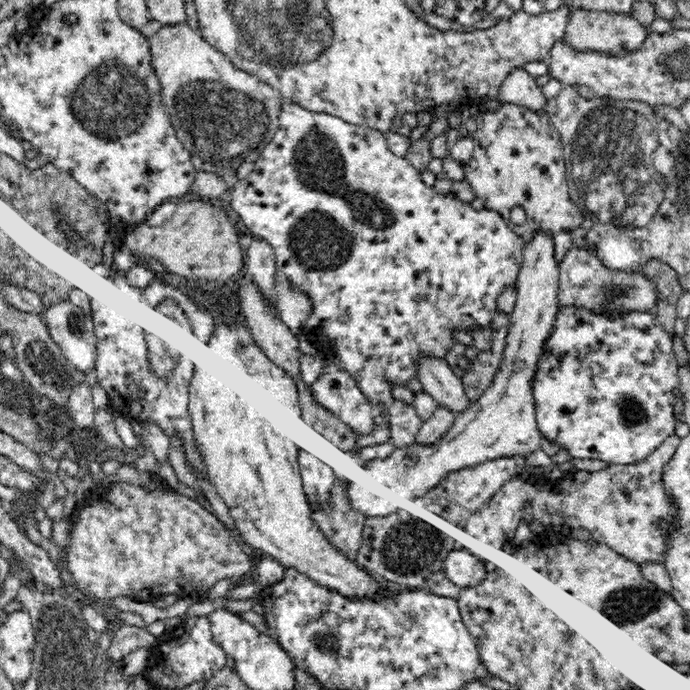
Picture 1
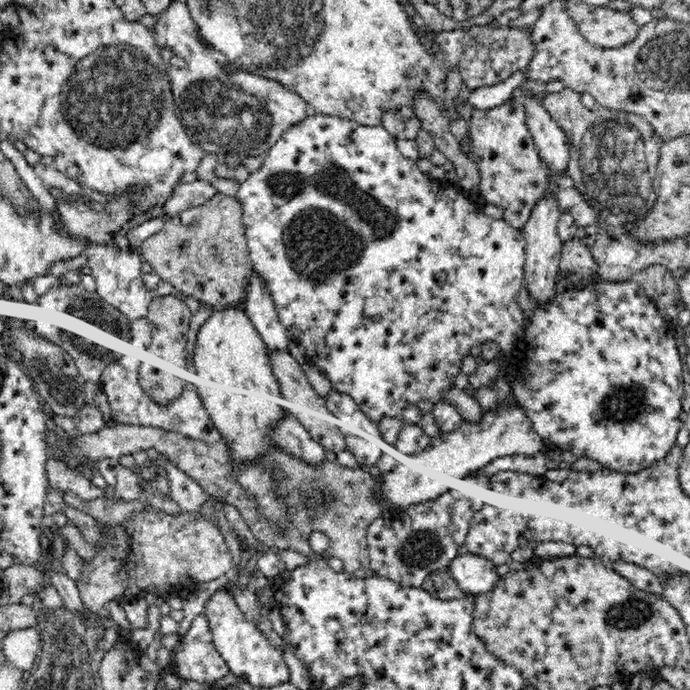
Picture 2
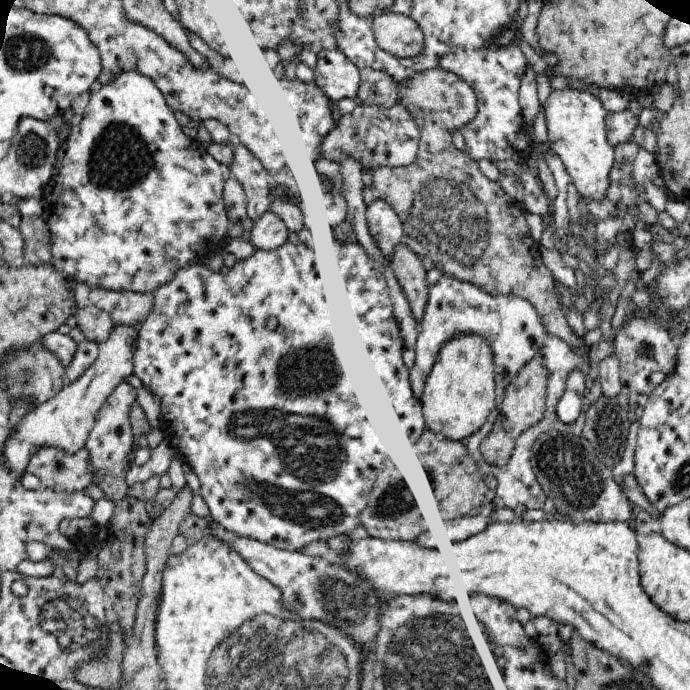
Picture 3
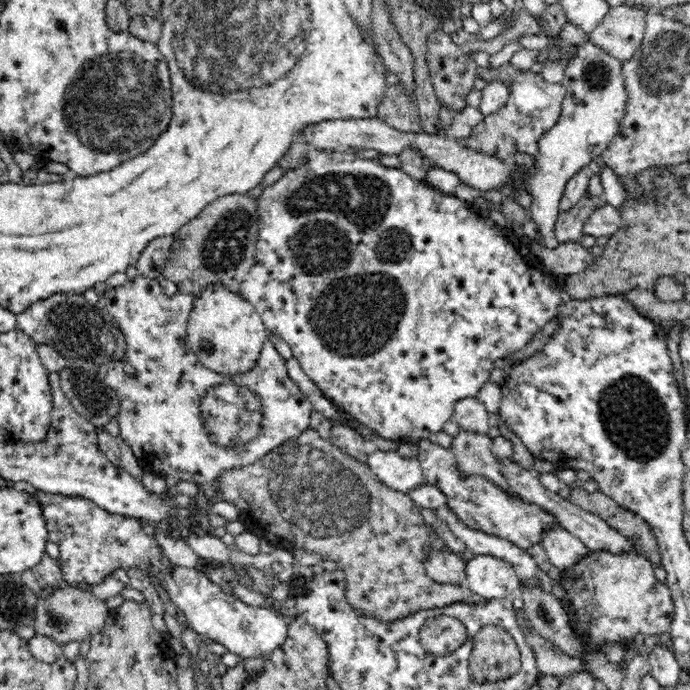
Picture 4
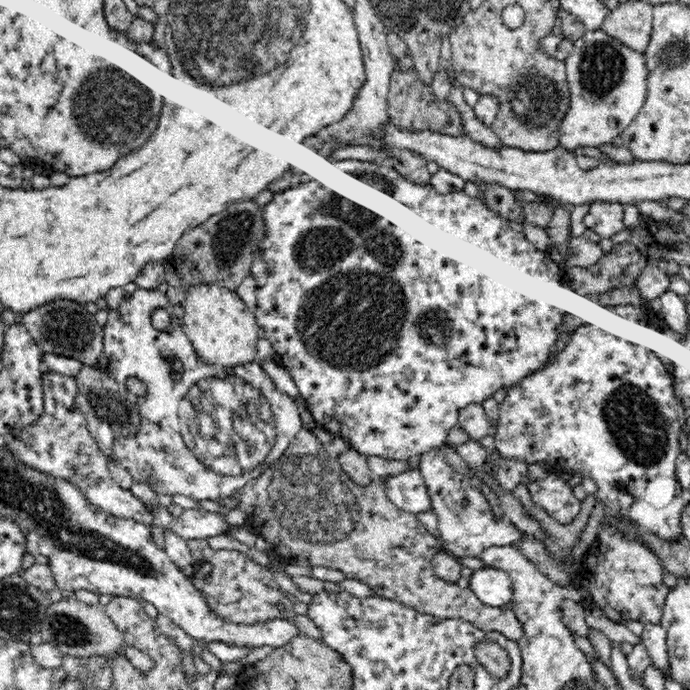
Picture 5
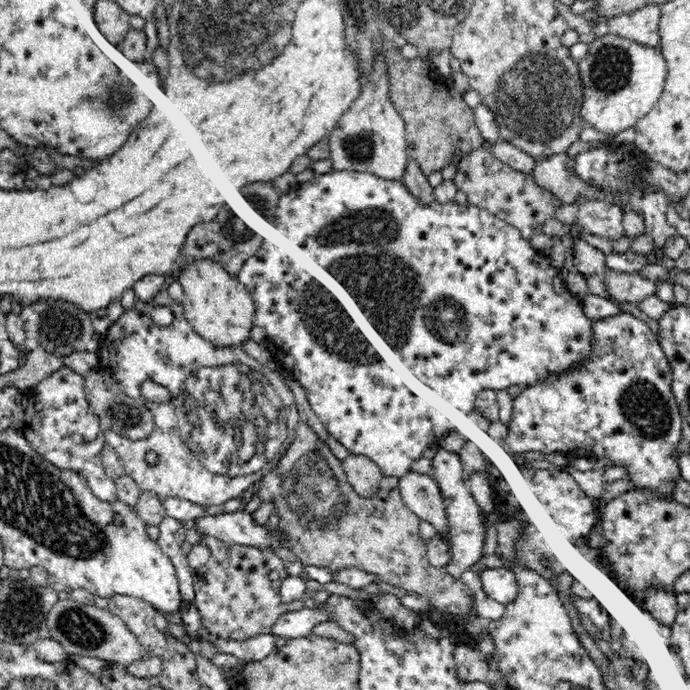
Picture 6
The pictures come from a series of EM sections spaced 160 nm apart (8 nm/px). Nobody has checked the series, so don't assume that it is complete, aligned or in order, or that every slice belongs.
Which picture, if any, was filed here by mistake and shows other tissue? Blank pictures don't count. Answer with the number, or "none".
none

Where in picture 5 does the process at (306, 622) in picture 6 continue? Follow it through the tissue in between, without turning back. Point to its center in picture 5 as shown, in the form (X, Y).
(88, 550)

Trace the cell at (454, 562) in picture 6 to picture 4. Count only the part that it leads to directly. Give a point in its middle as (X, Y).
(481, 506)

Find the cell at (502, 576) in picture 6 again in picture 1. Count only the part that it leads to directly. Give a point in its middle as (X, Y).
(465, 569)

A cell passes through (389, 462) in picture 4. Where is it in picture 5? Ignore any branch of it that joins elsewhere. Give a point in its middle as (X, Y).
(408, 491)

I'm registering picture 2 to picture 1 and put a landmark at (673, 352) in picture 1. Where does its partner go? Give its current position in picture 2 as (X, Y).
(674, 346)

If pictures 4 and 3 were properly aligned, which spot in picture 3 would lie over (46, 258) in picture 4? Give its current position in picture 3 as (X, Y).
(576, 556)

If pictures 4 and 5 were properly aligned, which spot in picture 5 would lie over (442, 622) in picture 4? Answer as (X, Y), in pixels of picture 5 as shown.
(437, 632)

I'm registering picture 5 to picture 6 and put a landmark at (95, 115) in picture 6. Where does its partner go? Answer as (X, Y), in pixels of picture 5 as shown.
(95, 118)

